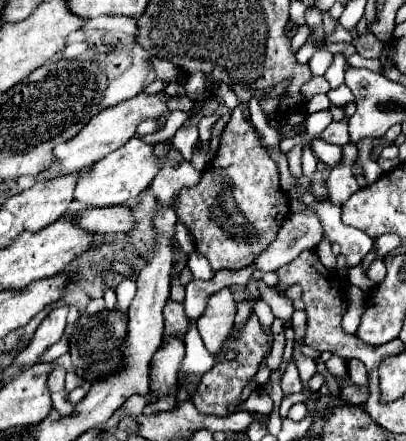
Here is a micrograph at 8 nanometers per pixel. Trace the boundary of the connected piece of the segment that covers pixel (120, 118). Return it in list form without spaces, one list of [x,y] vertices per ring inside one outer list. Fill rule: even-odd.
[[[139,93],[135,95],[133,99],[127,99],[115,107],[107,107],[103,111],[99,111],[75,137],[71,137],[69,141],[57,145],[53,149],[53,163],[43,169],[41,173],[41,179],[57,179],[61,175],[71,175],[75,171],[83,171],[85,167],[91,167],[93,163],[97,163],[99,159],[107,157],[111,151],[115,151],[117,147],[121,147],[121,143],[127,143],[135,131],[137,131],[137,125],[143,121],[143,119],[153,119],[153,117],[159,117],[167,111],[173,111],[173,109],[181,109],[181,111],[189,111],[191,109],[191,101],[187,101],[187,97],[161,97],[161,95],[145,95],[145,93]]]

